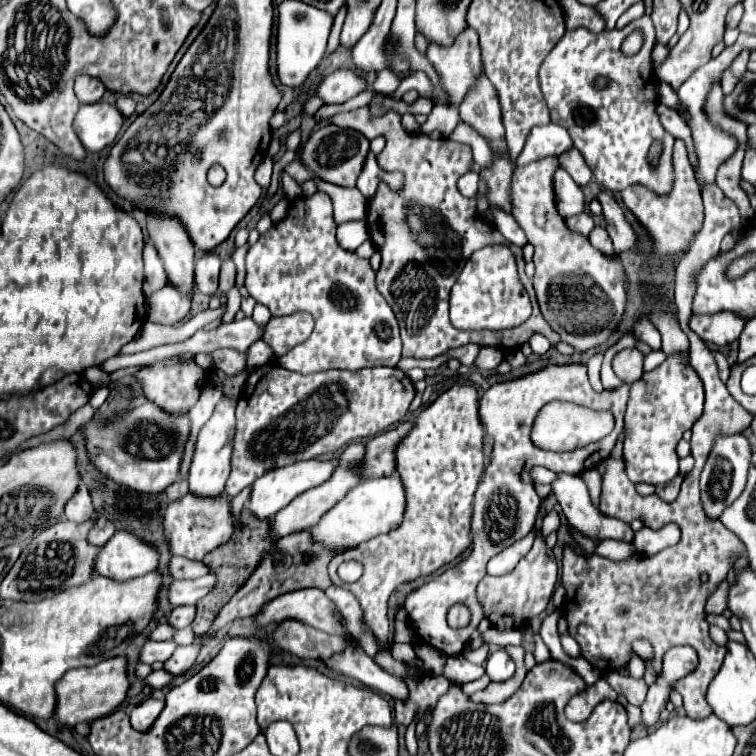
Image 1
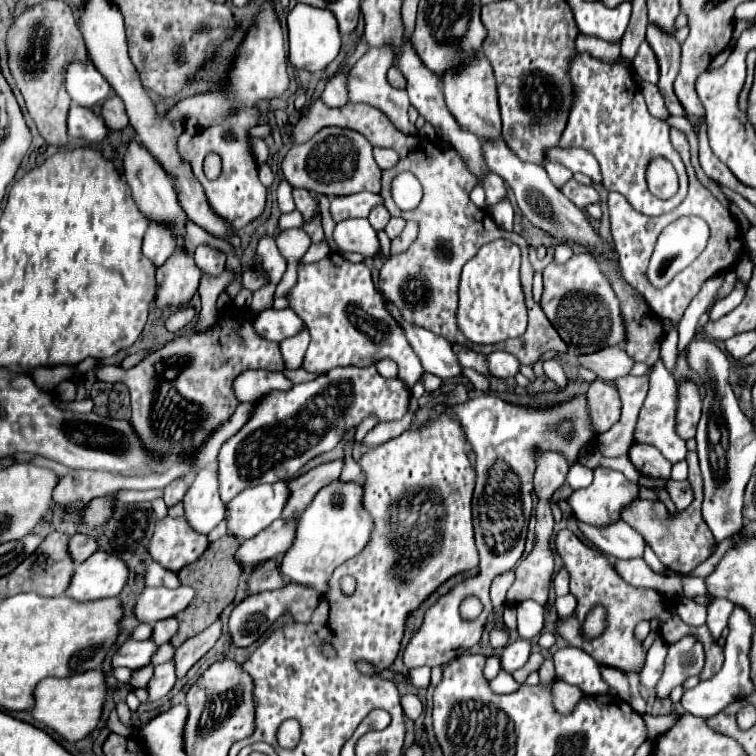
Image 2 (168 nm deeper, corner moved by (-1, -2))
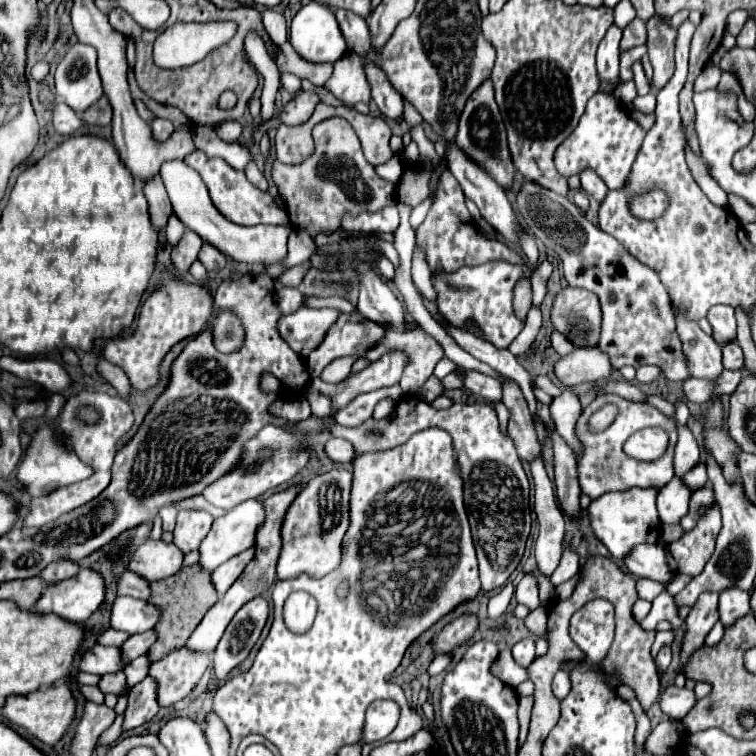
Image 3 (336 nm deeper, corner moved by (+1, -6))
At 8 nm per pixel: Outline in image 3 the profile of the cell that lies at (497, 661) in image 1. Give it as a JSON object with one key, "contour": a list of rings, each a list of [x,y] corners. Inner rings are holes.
{"contour":[[[522,639],[520,643],[516,643],[512,647],[512,657],[514,657],[514,661],[518,665],[528,667],[534,661],[534,657],[536,657],[536,653],[534,653],[534,641],[532,639]]]}

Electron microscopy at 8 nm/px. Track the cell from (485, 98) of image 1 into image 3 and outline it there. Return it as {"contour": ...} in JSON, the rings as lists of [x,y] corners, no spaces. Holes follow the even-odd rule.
{"contour":[[[524,181],[516,191],[516,205],[522,225],[538,237],[544,247],[554,251],[562,263],[564,279],[572,287],[590,289],[602,303],[602,335],[598,347],[610,355],[614,369],[624,365],[642,367],[658,365],[672,381],[686,381],[688,369],[684,363],[676,321],[668,293],[654,269],[640,265],[616,239],[592,225],[570,199],[554,195],[550,189],[534,181]]]}

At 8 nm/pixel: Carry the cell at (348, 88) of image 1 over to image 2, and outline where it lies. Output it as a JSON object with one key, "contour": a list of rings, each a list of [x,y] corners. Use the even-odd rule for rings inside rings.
{"contour":[[[386,43],[382,47],[370,47],[368,53],[350,69],[350,81],[348,81],[350,101],[352,103],[368,103],[368,105],[380,109],[382,113],[386,113],[386,117],[390,117],[392,125],[398,131],[412,135],[412,133],[416,133],[416,127],[410,125],[410,121],[408,121],[408,107],[410,107],[408,95],[406,95],[406,91],[394,89],[386,81],[386,73],[388,73],[388,69],[392,65],[392,59],[394,59],[394,47],[390,43]]]}

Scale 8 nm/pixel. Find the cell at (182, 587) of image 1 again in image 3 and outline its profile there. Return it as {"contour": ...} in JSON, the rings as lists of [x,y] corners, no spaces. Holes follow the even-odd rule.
{"contour":[[[124,595],[124,597],[118,597],[112,605],[110,625],[112,625],[112,629],[120,629],[130,635],[144,633],[144,631],[156,627],[162,613],[164,611],[160,609],[160,605],[152,605],[144,599]]]}

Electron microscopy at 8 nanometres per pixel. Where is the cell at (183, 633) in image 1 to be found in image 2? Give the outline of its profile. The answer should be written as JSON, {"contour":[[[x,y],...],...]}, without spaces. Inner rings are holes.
{"contour":[[[170,643],[160,645],[160,647],[158,647],[158,651],[154,653],[154,661],[150,661],[150,663],[152,663],[152,665],[166,663],[166,661],[170,661],[170,659],[172,659],[172,655],[174,655],[174,647],[172,647]]]}

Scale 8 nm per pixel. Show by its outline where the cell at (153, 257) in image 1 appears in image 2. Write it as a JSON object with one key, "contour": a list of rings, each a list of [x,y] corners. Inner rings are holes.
{"contour":[[[148,225],[142,251],[152,263],[156,263],[160,267],[174,253],[176,245],[178,245],[178,241],[174,241],[174,237],[170,237],[170,229],[162,229],[162,225]]]}

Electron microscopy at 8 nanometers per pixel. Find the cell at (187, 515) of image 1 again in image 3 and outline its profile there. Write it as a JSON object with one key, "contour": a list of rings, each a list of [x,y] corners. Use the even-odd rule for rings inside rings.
{"contour":[[[146,539],[134,553],[128,569],[142,573],[148,581],[166,579],[178,573],[184,561],[184,553],[174,543],[164,543],[162,539]]]}

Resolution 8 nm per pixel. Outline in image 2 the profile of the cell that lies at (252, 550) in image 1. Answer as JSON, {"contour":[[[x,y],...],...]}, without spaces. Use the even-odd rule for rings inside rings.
{"contour":[[[224,535],[222,539],[212,543],[206,549],[206,553],[202,553],[202,557],[198,561],[194,561],[194,563],[186,565],[186,569],[178,571],[178,577],[180,577],[182,585],[190,585],[196,591],[196,595],[194,595],[194,601],[190,601],[190,605],[182,613],[174,615],[178,619],[178,623],[180,623],[180,627],[178,627],[178,633],[170,639],[172,647],[178,647],[186,639],[202,633],[232,603],[232,599],[236,595],[236,587],[238,587],[240,575],[242,575],[242,569],[240,569],[238,561],[234,559],[234,553],[236,553],[238,545],[240,543],[232,535]]]}

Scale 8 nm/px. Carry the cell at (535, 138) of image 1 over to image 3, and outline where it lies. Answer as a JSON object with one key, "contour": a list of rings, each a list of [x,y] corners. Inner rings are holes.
{"contour":[[[584,169],[582,173],[580,173],[580,183],[582,183],[582,189],[590,195],[590,197],[594,197],[598,203],[606,197],[606,193],[608,193],[608,187],[604,185],[604,181],[600,179],[600,177],[596,177],[596,171],[592,171],[592,169]]]}

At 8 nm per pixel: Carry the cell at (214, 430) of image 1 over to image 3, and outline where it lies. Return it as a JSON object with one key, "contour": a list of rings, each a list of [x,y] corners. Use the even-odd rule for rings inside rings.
{"contour":[[[180,511],[174,529],[174,543],[184,553],[198,549],[202,539],[208,535],[208,529],[212,527],[212,521],[212,515],[206,511]]]}

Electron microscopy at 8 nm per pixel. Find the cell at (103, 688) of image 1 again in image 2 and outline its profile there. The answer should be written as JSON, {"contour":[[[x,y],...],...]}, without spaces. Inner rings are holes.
{"contour":[[[86,671],[66,679],[46,677],[46,681],[40,681],[38,689],[34,689],[34,709],[30,709],[30,713],[56,733],[90,733],[100,721],[104,697],[106,685],[102,671]]]}

